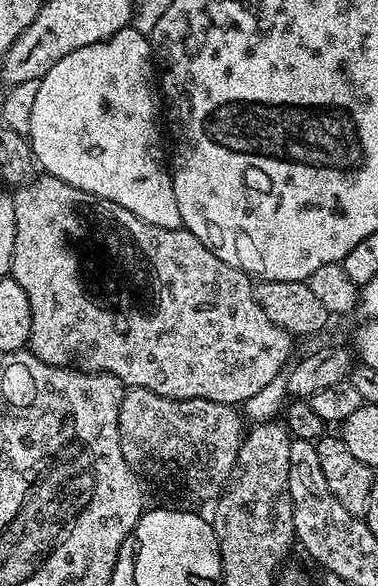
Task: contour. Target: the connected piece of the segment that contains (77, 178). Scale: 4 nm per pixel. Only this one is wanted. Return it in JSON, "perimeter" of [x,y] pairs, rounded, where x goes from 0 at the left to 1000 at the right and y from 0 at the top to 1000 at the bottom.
{"perimeter":[[[341,44],[328,49],[317,49],[312,56],[296,61],[286,68],[270,68],[254,72],[249,77],[214,78],[212,84],[190,87],[177,97],[161,99],[159,106],[138,113],[132,119],[108,137],[101,138],[101,152],[95,154],[95,174],[85,174],[85,208],[79,210],[79,230],[74,234],[79,241],[79,258],[87,271],[111,278],[108,292],[124,300],[146,300],[159,304],[169,311],[180,311],[180,317],[201,317],[212,324],[233,324],[233,331],[254,331],[265,338],[278,341],[294,341],[307,345],[307,352],[328,352],[328,358],[349,358],[349,365],[360,365],[360,372],[381,372],[381,379],[402,379],[402,386],[434,386],[437,389],[476,389],[481,387],[481,374],[476,372],[476,352],[466,352],[466,331],[460,329],[460,304],[452,288],[444,285],[444,273],[429,268],[429,232],[434,239],[434,225],[418,220],[418,198],[423,205],[423,150],[413,142],[413,108],[407,101],[407,90],[399,84],[397,72],[384,55],[362,55],[352,44]]]}

